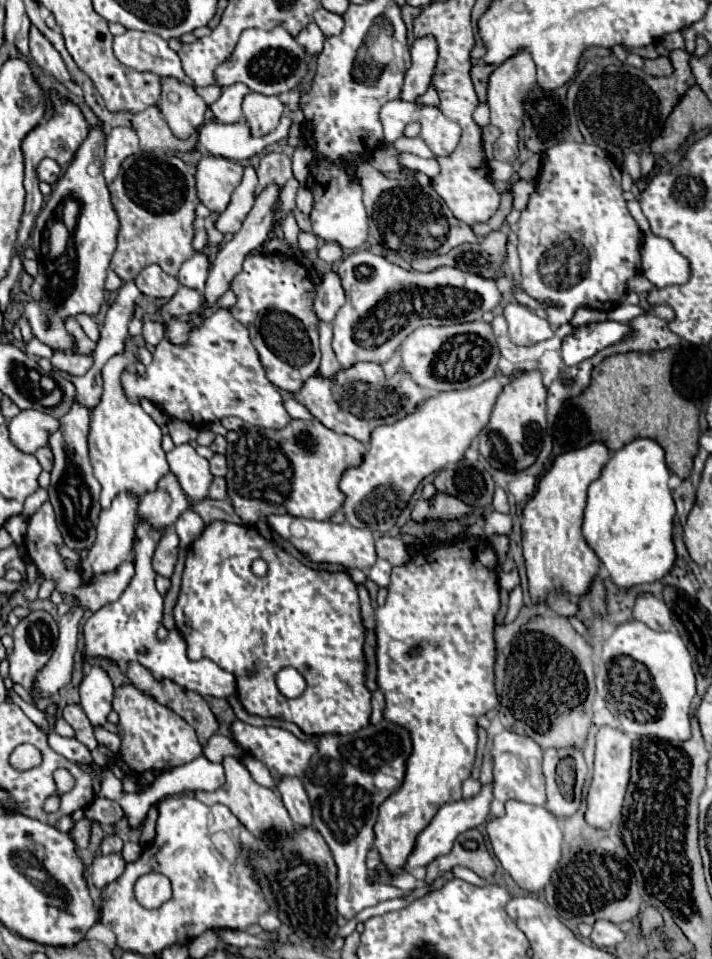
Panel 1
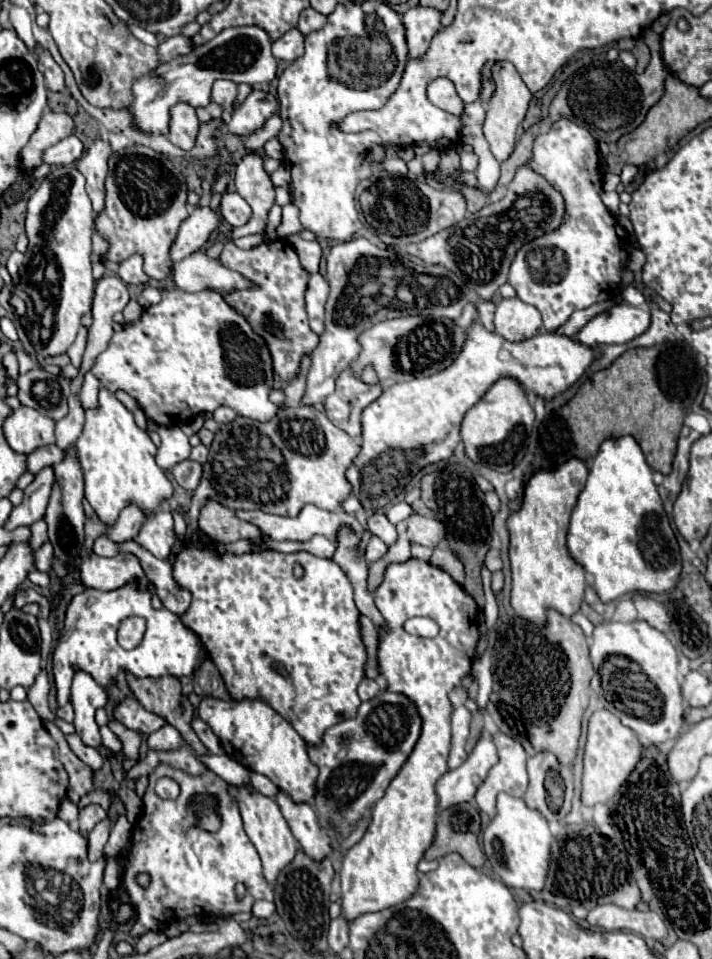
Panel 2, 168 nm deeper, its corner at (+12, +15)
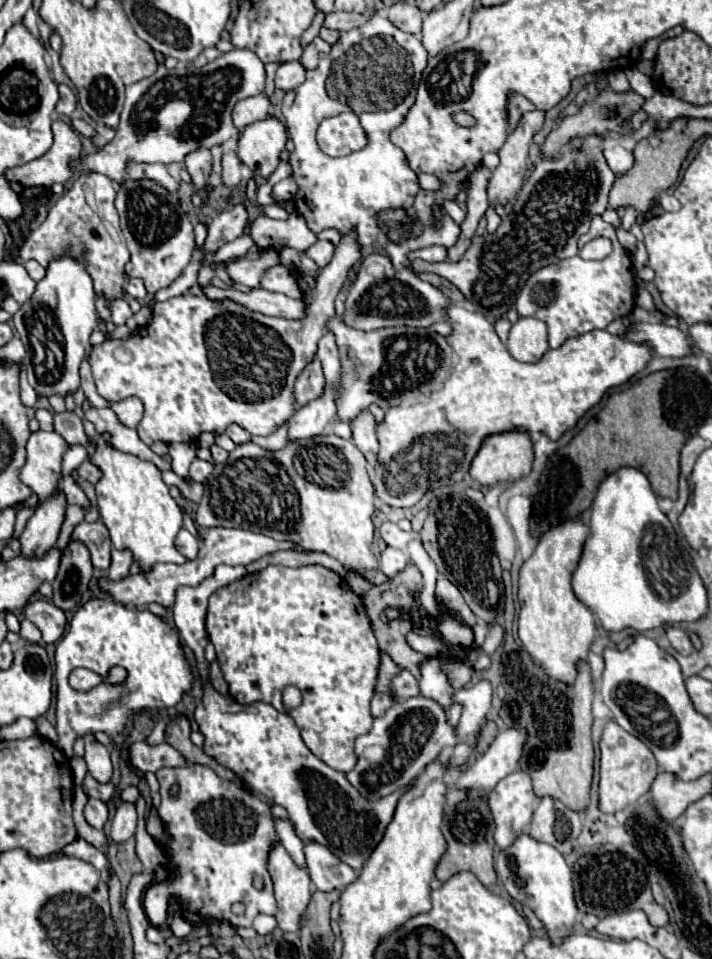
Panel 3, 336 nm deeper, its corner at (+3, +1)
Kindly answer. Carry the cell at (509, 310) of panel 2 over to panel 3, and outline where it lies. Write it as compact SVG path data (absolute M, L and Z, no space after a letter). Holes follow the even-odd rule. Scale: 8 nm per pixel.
M520 317L506 341L510 355L518 361L534 363L548 351L548 331L546 323L536 317Z

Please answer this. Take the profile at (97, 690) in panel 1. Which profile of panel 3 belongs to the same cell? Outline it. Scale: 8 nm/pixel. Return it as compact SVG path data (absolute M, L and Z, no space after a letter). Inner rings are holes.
M90 733L84 737L86 743L86 763L88 763L88 771L100 781L106 783L112 779L112 763L110 763L110 753L108 749L96 741L96 737Z

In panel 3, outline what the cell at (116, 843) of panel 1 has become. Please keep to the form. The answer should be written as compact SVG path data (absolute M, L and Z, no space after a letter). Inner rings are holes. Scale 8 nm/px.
M88 799L86 807L84 807L84 815L86 815L86 821L94 829L102 829L104 823L108 821L108 807L100 799Z

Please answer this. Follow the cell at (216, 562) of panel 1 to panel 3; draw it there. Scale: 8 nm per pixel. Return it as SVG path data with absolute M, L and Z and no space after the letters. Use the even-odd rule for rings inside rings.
M270 565L264 571L246 575L210 595L206 631L216 647L220 669L230 687L230 697L236 703L248 705L264 701L274 705L278 711L284 711L282 689L286 685L296 685L302 691L302 705L288 713L294 717L306 747L336 771L348 773L356 765L352 749L354 739L372 729L370 699L376 687L380 649L362 599L340 575L320 565L298 569Z

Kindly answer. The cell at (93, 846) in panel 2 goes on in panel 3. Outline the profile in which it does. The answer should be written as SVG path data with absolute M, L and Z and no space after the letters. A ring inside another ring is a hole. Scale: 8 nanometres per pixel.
M120 803L112 819L110 839L112 843L124 843L136 831L136 807L132 803Z

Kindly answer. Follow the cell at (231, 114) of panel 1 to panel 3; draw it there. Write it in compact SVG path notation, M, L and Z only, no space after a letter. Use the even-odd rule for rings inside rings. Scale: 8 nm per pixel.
M264 93L238 101L234 111L232 111L234 125L238 127L238 131L242 131L246 125L250 125L254 121L260 121L260 119L266 119L268 117L268 107L270 107L270 101Z

